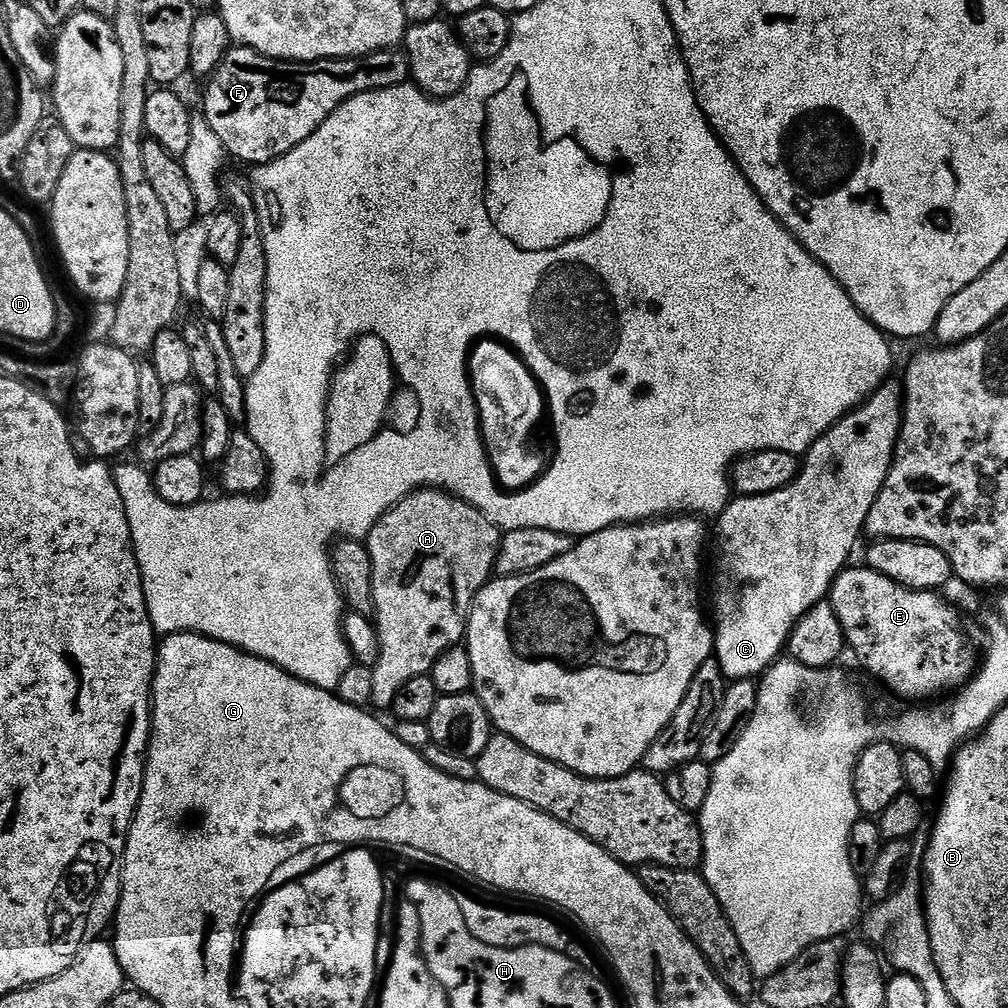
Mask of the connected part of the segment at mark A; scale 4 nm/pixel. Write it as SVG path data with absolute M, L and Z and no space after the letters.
M422 488L418 492L412 492L404 500L401 500L395 508L387 512L374 526L374 530L366 537L366 547L372 559L372 575L374 583L370 589L371 607L376 607L376 640L380 643L380 653L376 656L376 665L372 668L372 700L378 707L387 709L392 699L410 682L410 678L427 676L432 667L441 656L451 653L452 648L461 639L465 639L468 631L468 618L472 614L472 606L476 602L476 595L485 588L493 579L496 572L496 559L500 553L502 539L501 529L496 527L495 522L485 512L480 512L473 504L467 504L458 496L438 488Z

